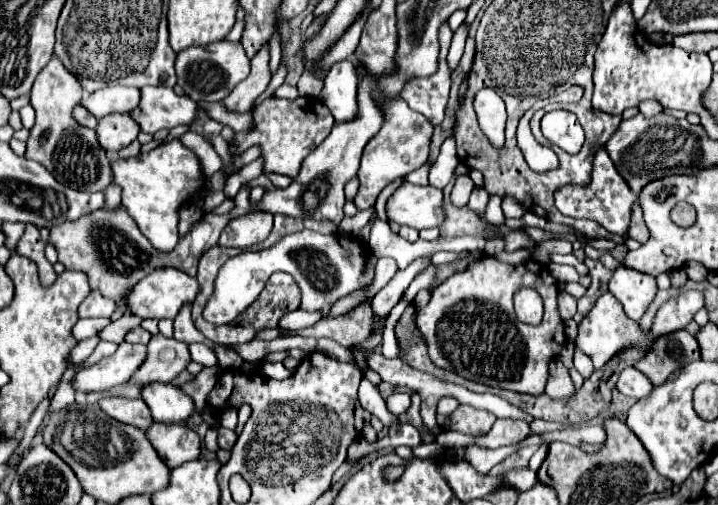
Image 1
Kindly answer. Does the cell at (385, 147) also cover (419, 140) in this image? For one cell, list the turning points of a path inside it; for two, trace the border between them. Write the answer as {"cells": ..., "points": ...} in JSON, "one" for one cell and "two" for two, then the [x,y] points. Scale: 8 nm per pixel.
{"cells":"one","points":[[402,147]]}

